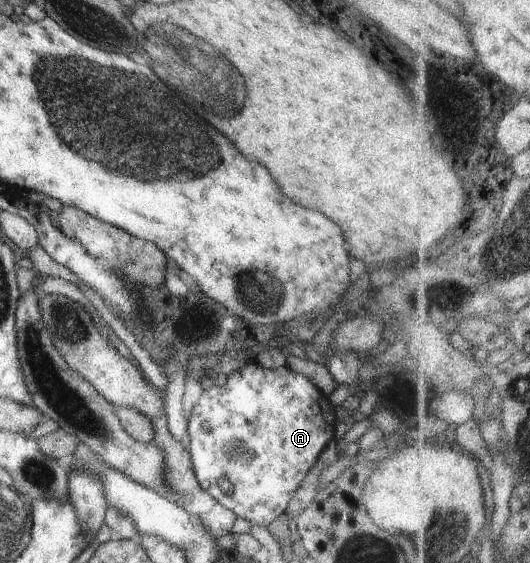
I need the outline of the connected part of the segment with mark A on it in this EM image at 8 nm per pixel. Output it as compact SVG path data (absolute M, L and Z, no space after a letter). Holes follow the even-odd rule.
M253 362L239 367L235 373L227 375L199 395L188 417L186 431L189 442L185 448L201 490L237 518L267 526L285 512L291 495L315 463L321 449L334 438L337 420L328 397L303 375L291 372L285 365L277 369L264 369ZM219 477L227 477L231 493L221 491Z

